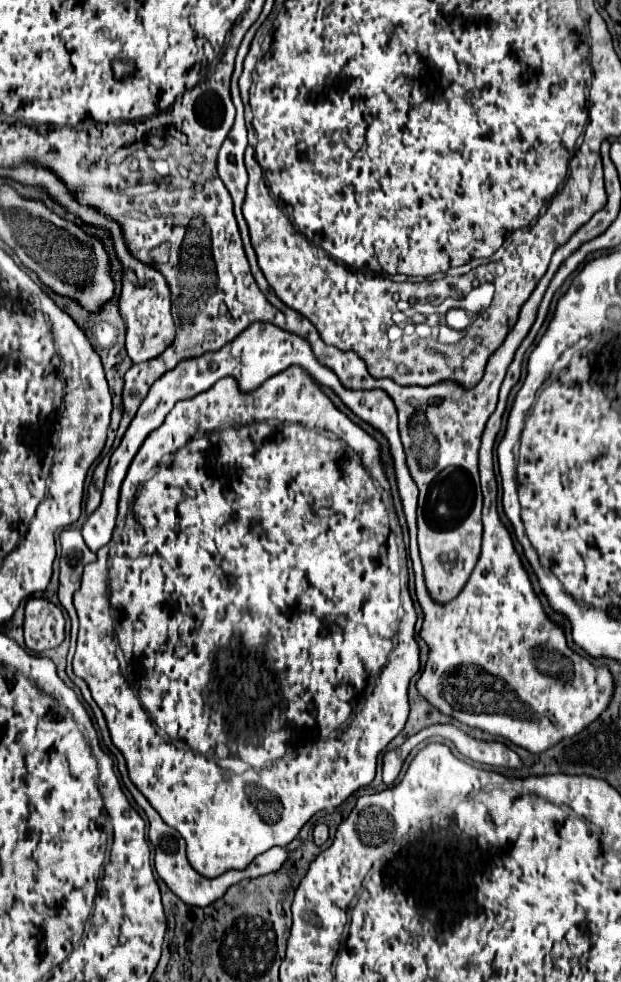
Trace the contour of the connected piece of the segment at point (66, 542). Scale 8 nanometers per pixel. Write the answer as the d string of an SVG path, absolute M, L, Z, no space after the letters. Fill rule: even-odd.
M65 530L61 534L61 558L59 558L59 602L67 610L71 620L77 620L73 608L73 594L79 590L81 574L87 564L95 560L95 554L85 546L79 530Z

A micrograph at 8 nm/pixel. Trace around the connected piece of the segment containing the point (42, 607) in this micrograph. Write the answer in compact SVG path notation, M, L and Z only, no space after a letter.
M31 598L25 604L25 644L31 652L57 648L65 638L63 612L45 598Z

